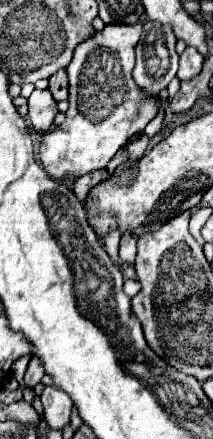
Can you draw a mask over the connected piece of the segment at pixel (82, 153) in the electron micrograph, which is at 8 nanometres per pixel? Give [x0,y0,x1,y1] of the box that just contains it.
[38,23,158,179]

